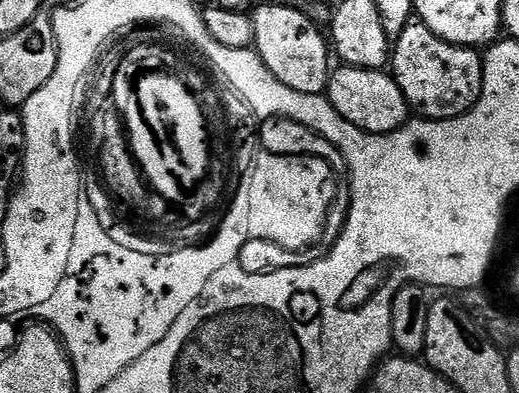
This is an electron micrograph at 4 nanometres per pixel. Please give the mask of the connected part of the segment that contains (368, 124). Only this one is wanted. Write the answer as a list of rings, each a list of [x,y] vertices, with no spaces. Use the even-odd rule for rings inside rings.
[[[336,68],[328,80],[325,96],[346,121],[366,133],[392,133],[409,120],[405,95],[401,95],[401,87],[397,87],[394,77],[387,71]]]

